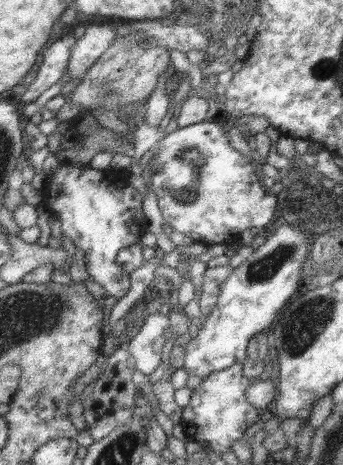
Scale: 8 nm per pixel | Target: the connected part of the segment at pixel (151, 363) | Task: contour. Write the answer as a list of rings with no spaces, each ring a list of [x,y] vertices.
[[[158,312],[148,314],[140,327],[140,330],[125,346],[125,349],[134,358],[136,370],[149,376],[157,366],[161,358],[161,348],[165,342],[163,330],[169,327],[168,315]]]

